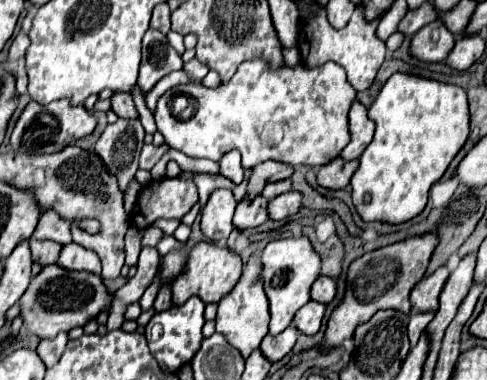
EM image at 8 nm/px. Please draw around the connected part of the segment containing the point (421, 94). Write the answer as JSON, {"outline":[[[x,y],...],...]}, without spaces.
{"outline":[[[393,74],[381,88],[377,100],[369,108],[369,118],[375,122],[375,136],[359,158],[359,168],[351,178],[351,198],[363,222],[403,224],[427,206],[429,188],[445,174],[451,160],[463,148],[469,136],[469,106],[463,88],[425,80],[409,74]]]}

